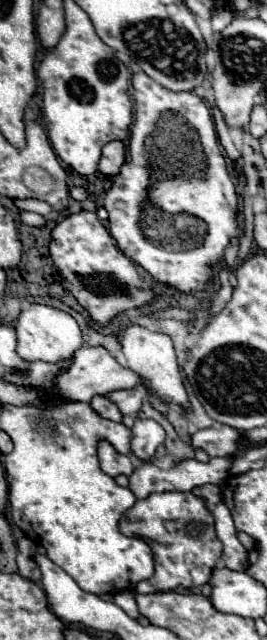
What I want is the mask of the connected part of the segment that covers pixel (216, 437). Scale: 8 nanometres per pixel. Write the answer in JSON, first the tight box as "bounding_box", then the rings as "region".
{"bounding_box":[191,427,239,457],"region":[[[233,427],[201,429],[191,435],[191,447],[203,449],[209,457],[231,455],[239,447],[239,431]]]}

